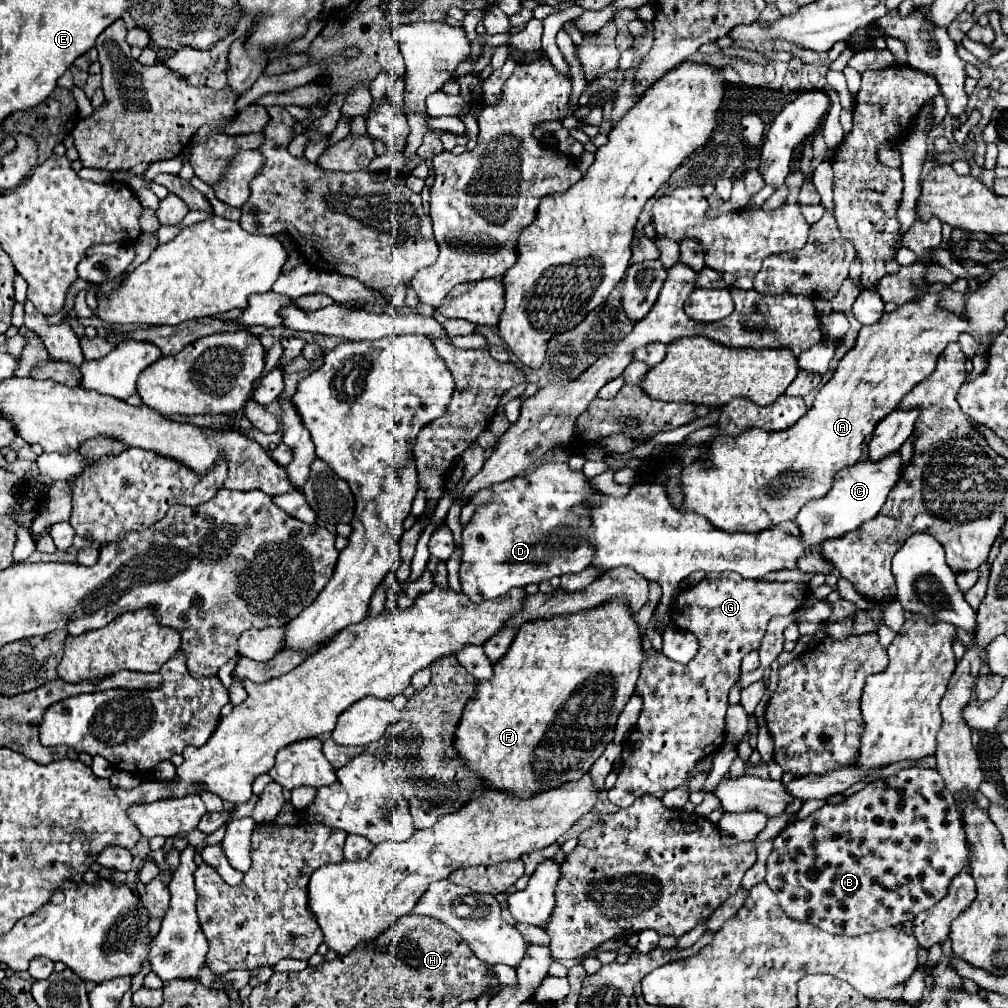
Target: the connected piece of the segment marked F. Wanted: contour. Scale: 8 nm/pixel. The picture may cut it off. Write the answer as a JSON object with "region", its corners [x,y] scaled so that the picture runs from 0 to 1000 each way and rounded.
{"region":[[[607,596],[607,598],[595,600],[593,604],[581,604],[581,606],[573,606],[573,608],[565,608],[565,610],[554,610],[554,612],[548,612],[544,616],[534,616],[534,618],[526,616],[526,618],[518,620],[512,628],[512,634],[508,638],[508,642],[504,644],[504,648],[490,660],[490,672],[484,674],[484,676],[474,676],[470,691],[460,701],[458,713],[454,717],[456,721],[450,727],[450,741],[454,745],[454,751],[458,753],[458,757],[464,763],[468,763],[474,769],[476,777],[482,783],[502,785],[502,787],[512,789],[512,791],[530,791],[530,789],[534,789],[542,783],[550,783],[550,781],[556,781],[560,777],[577,773],[579,767],[585,765],[587,757],[599,747],[601,739],[607,737],[607,733],[609,733],[611,713],[613,713],[615,705],[619,703],[619,699],[623,697],[623,693],[631,686],[635,660],[639,656],[637,648],[639,648],[639,644],[637,644],[635,624],[633,624],[631,616],[627,614],[625,604],[617,596]]]}

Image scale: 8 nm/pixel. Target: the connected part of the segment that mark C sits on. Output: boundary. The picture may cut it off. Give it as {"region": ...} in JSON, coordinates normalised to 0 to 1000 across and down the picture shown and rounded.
{"region":[[[885,449],[885,451],[877,453],[875,457],[861,455],[861,457],[849,459],[841,465],[835,465],[827,473],[825,485],[817,493],[802,497],[794,505],[792,513],[788,515],[788,519],[792,521],[792,525],[796,529],[796,539],[800,541],[800,547],[808,547],[817,537],[827,535],[827,533],[835,533],[837,529],[851,525],[857,517],[867,515],[871,511],[871,507],[875,505],[883,485],[889,481],[893,465],[895,465],[893,449]]]}

